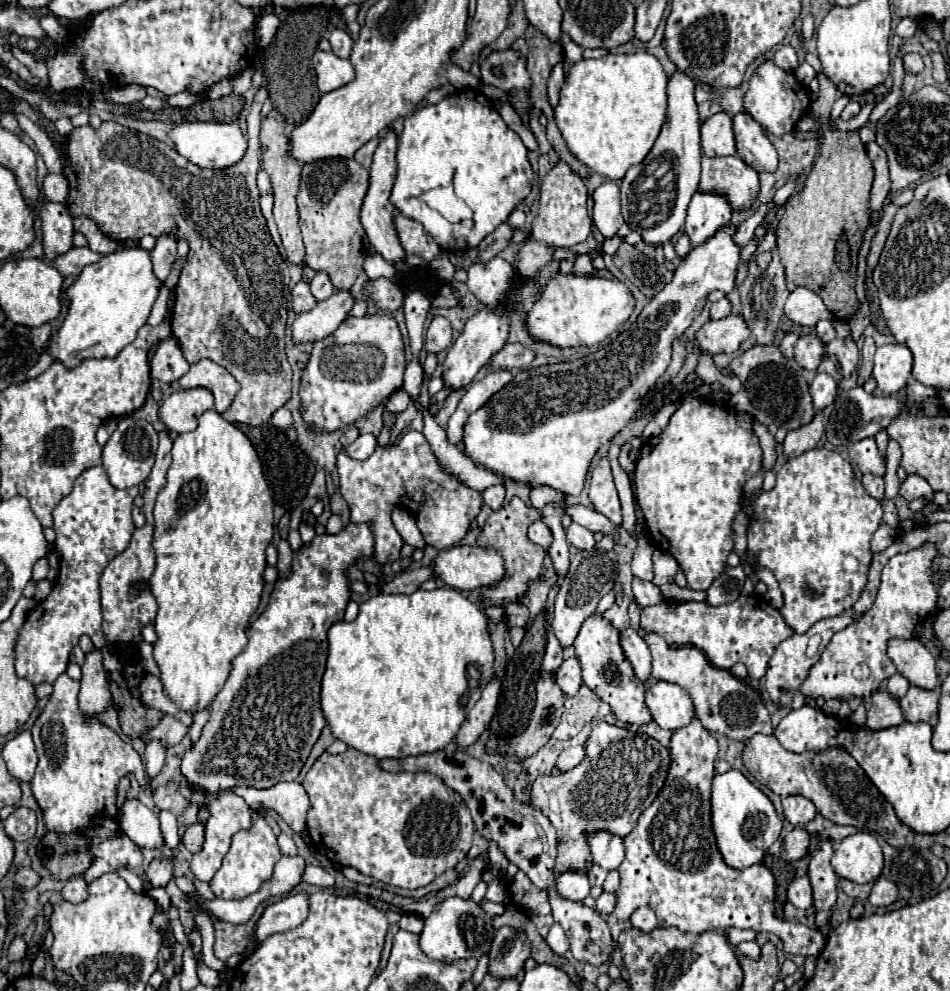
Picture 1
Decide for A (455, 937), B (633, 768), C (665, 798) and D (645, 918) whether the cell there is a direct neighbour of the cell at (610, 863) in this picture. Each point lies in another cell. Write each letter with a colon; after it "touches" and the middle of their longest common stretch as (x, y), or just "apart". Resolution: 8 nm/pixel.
A: apart
B: touches (598, 830)
C: touches (624, 853)
D: apart

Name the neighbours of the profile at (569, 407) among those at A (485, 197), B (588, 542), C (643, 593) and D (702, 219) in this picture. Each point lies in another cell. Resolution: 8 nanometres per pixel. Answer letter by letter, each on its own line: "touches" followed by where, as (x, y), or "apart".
A: apart
B: apart
C: apart
D: touches (711, 236)

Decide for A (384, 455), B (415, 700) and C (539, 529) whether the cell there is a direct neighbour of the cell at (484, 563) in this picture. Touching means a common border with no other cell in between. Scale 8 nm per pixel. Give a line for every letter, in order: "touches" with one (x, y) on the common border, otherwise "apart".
A: touches (449, 547)
B: touches (456, 589)
C: apart

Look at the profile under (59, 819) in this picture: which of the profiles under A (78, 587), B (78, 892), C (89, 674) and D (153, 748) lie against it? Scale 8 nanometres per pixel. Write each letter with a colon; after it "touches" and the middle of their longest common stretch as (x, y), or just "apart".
A: touches (58, 676)
B: touches (83, 879)
C: touches (78, 703)
D: touches (145, 769)

